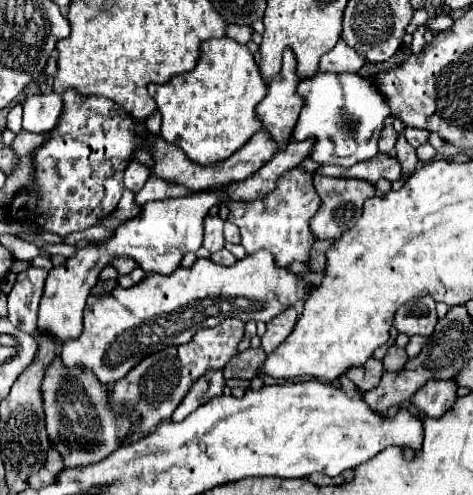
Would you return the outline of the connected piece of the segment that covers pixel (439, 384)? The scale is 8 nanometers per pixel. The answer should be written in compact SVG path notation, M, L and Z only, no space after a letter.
M429 379L413 397L411 403L425 413L427 417L441 417L445 411L451 409L455 403L455 385L453 381L441 381L441 379Z

